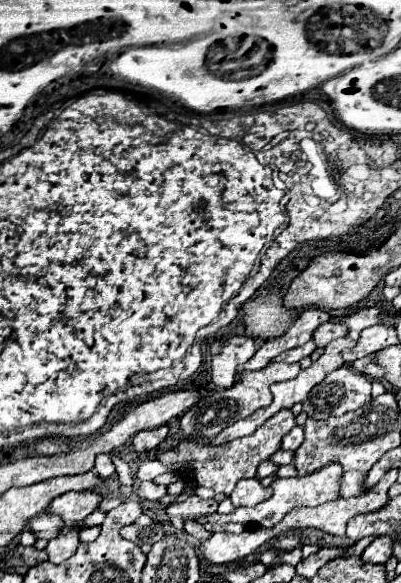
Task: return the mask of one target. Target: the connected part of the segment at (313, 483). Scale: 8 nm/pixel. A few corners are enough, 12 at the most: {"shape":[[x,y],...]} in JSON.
{"shape":[[340,465],[278,479],[274,495],[200,523],[274,527],[288,511],[340,497]]}

